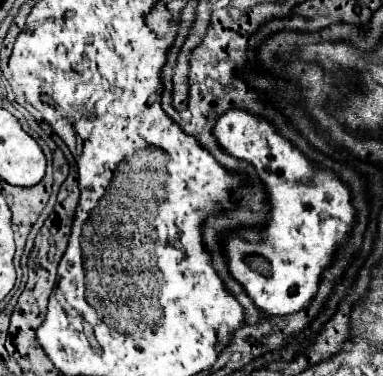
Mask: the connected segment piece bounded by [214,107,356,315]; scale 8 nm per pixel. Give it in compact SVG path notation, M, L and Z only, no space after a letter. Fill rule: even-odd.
M238 107L228 109L218 119L214 127L214 135L230 155L254 165L256 173L268 187L272 213L274 213L264 233L246 231L244 235L250 241L236 241L236 239L226 241L224 255L228 259L230 273L244 285L244 289L248 291L248 295L254 299L256 307L264 315L286 315L286 313L296 313L306 309L314 299L314 293L318 293L318 281L322 279L324 269L332 263L334 255L338 253L340 245L348 239L352 225L356 223L356 209L352 209L352 201L350 201L350 187L338 175L314 173L310 161L292 141L282 137L268 119L250 113L246 109L238 109Z

